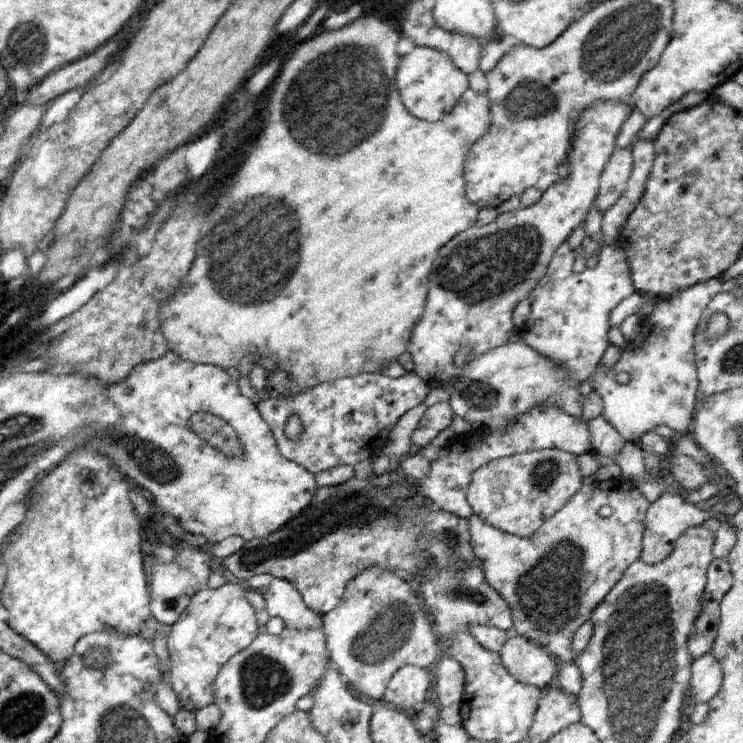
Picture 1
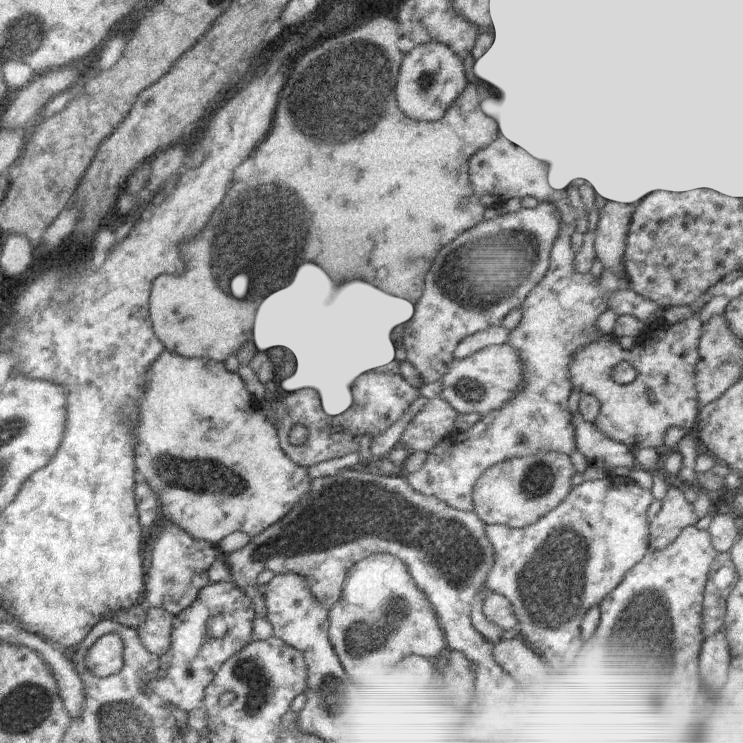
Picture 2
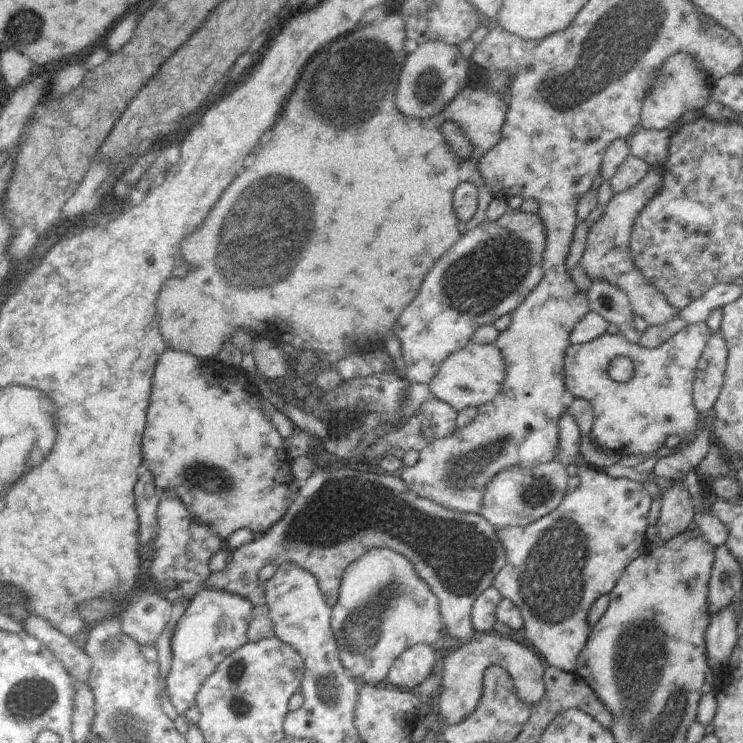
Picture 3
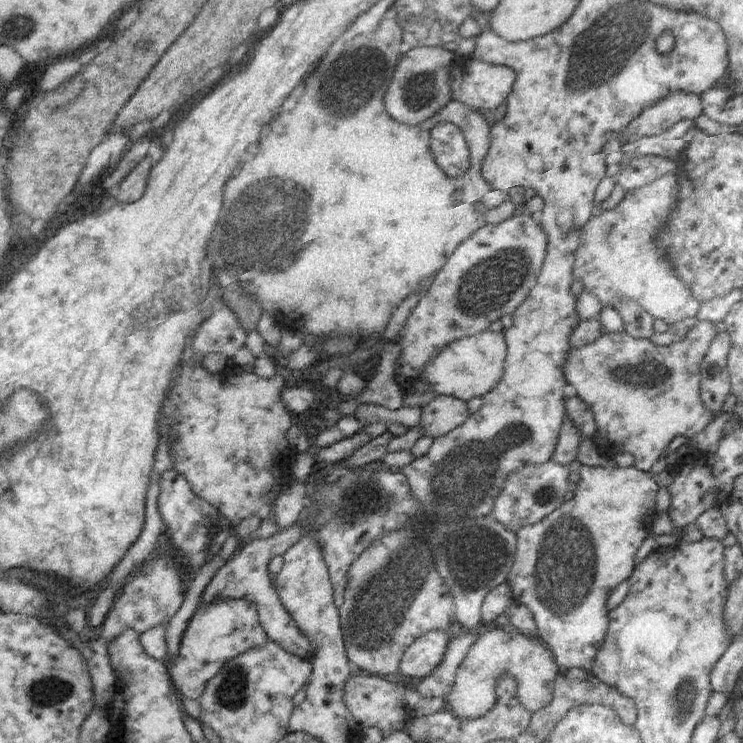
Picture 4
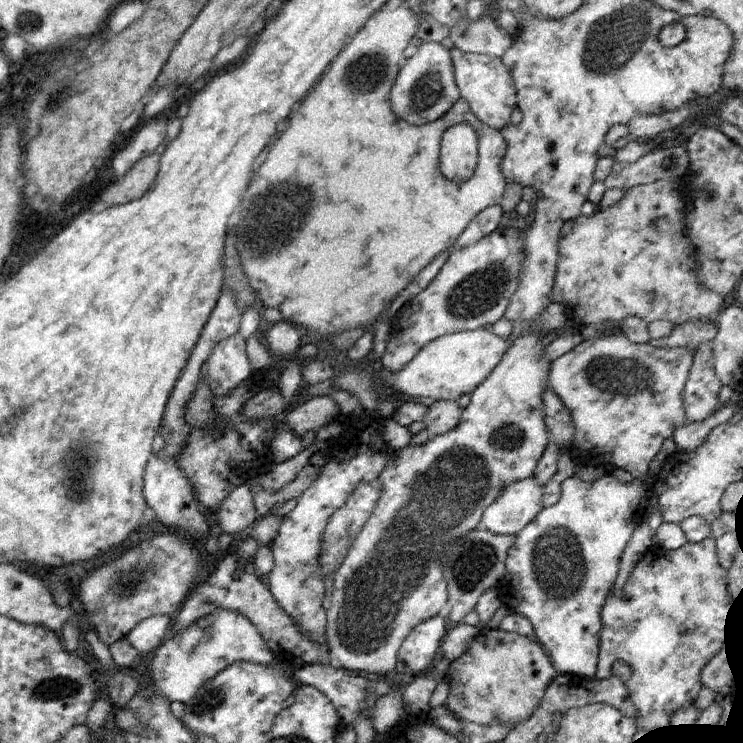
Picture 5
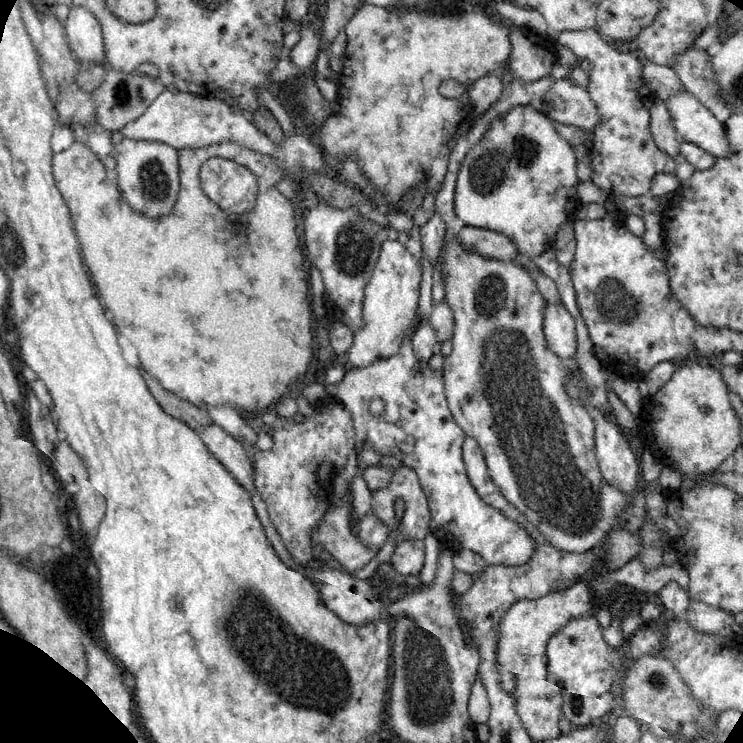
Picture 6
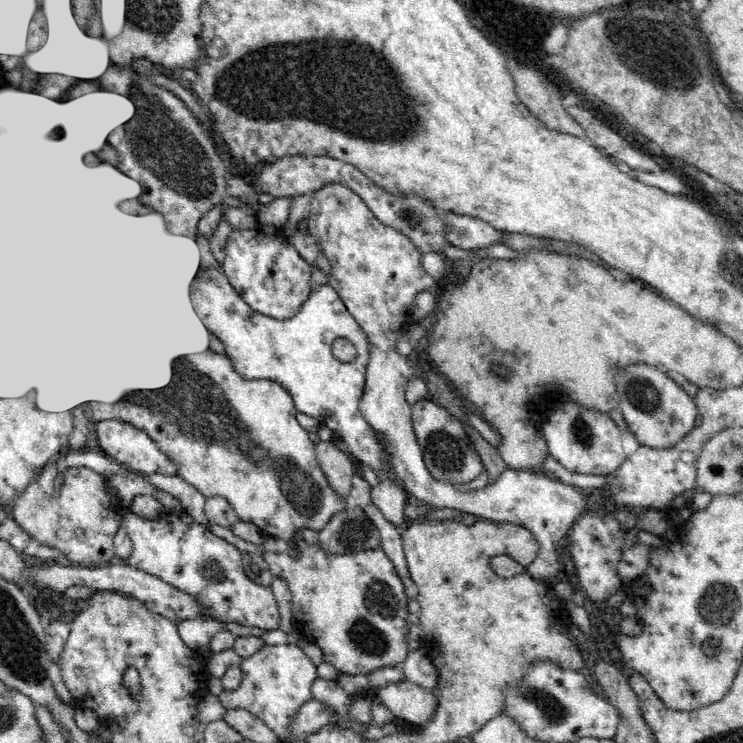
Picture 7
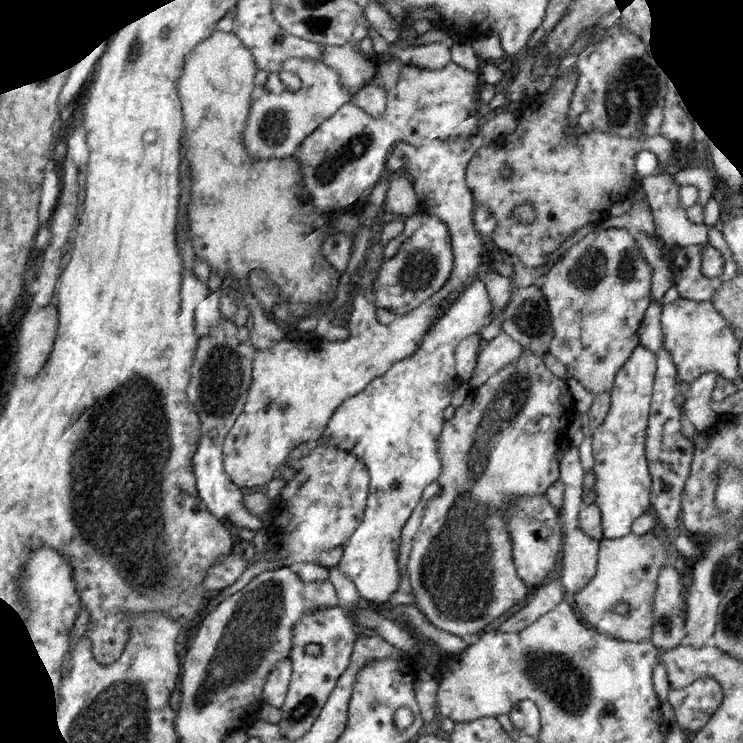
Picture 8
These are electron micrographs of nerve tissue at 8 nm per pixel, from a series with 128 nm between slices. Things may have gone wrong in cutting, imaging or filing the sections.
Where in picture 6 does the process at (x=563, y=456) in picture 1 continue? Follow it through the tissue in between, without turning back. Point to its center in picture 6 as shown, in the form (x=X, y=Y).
(x=560, y=328)

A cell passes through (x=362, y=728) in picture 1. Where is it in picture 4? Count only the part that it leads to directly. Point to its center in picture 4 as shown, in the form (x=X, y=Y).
(x=304, y=587)

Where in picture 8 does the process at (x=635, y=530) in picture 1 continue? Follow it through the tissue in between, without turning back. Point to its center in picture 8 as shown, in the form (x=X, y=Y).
(x=623, y=483)

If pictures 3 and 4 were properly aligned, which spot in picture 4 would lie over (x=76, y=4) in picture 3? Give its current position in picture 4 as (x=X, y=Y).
(x=67, y=7)

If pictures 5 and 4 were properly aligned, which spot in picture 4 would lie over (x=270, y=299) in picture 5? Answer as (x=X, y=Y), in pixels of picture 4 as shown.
(x=279, y=296)

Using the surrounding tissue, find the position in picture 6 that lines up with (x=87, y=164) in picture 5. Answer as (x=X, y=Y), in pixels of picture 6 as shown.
(x=53, y=508)

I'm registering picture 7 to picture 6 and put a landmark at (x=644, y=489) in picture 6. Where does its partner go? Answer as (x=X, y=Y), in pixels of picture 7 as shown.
(x=71, y=430)

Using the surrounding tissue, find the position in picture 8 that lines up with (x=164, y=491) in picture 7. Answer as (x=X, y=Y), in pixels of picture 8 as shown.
(x=568, y=512)

